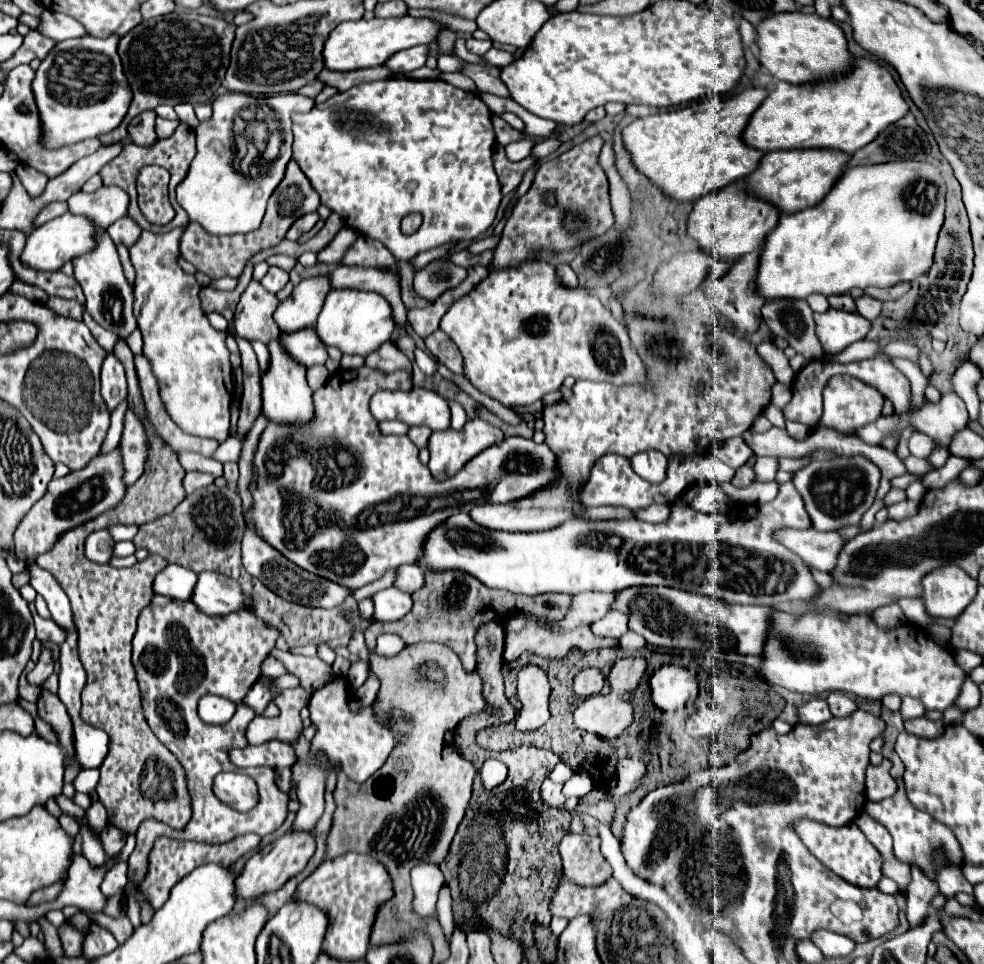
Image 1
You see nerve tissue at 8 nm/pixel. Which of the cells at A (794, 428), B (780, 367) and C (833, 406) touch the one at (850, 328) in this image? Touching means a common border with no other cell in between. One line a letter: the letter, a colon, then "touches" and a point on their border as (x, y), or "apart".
A: apart
B: apart
C: apart

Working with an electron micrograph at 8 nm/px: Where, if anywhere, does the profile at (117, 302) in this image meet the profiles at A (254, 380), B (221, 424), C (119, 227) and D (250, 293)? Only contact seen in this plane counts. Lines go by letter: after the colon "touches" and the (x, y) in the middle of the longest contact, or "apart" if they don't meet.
A: apart
B: touches (133, 308)
C: touches (110, 237)
D: apart

